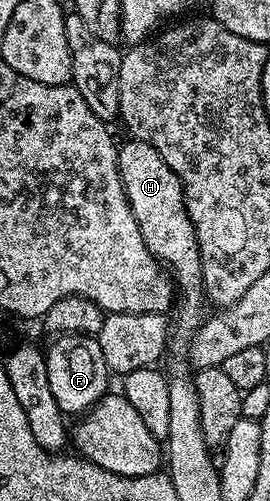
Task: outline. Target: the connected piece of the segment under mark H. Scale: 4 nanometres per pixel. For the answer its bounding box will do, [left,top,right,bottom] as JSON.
[118,137,204,360]

